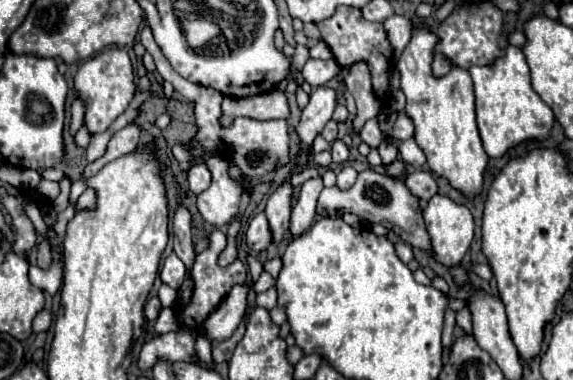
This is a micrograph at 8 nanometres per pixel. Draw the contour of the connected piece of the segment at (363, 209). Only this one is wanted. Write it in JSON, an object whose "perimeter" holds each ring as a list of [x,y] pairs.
{"perimeter":[[[367,169],[367,171],[359,173],[355,185],[349,191],[339,191],[339,187],[323,189],[319,195],[317,213],[319,215],[327,213],[331,217],[341,217],[343,213],[355,213],[355,215],[367,219],[369,223],[385,225],[391,233],[395,233],[399,239],[403,239],[403,243],[423,249],[433,257],[431,237],[425,229],[423,213],[419,207],[419,197],[415,197],[413,193],[407,193],[407,187],[401,181],[395,181],[385,173],[377,173],[373,169]]]}

